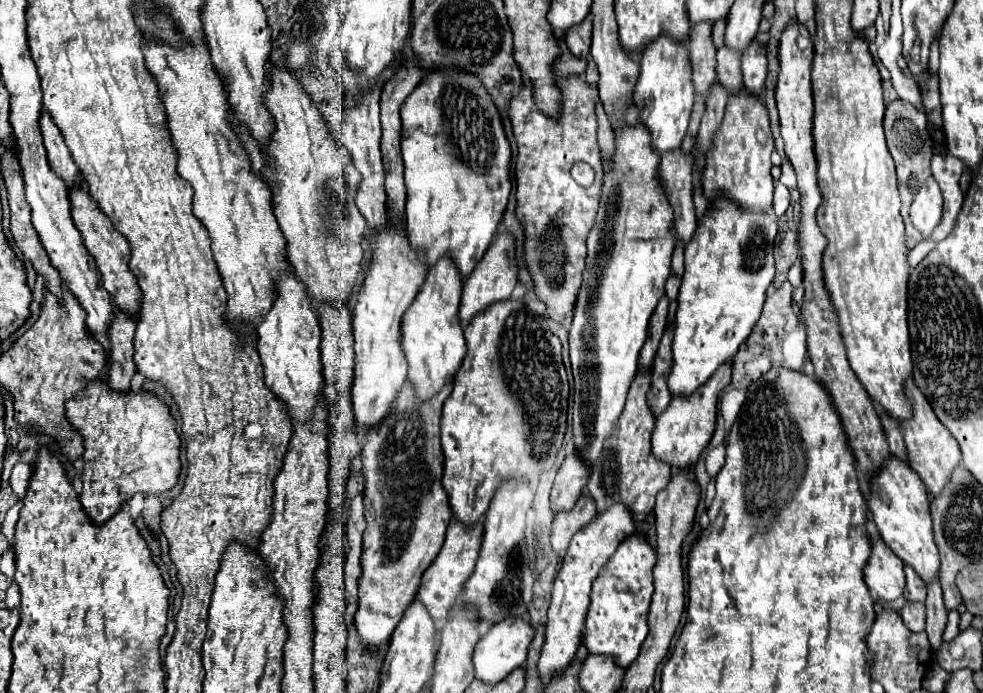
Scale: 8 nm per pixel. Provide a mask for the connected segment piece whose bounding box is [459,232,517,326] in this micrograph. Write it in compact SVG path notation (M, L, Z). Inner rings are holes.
M499 232L495 236L495 240L491 242L491 246L487 248L485 256L481 258L481 262L475 266L475 270L471 272L471 276L463 284L463 296L461 296L461 308L459 308L461 326L467 326L473 316L483 312L491 304L509 300L515 284L517 284L517 264L515 264L513 238L507 232Z

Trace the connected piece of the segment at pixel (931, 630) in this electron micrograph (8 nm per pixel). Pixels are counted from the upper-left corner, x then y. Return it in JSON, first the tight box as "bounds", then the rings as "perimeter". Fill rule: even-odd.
{"bounds":[925,582,947,652],"perimeter":[[[933,582],[927,586],[927,600],[925,600],[925,606],[927,606],[927,636],[929,636],[929,642],[931,642],[931,648],[937,652],[941,642],[943,642],[943,630],[945,630],[945,624],[947,624],[947,610],[943,606],[943,596],[941,596],[941,586],[939,582]]]}

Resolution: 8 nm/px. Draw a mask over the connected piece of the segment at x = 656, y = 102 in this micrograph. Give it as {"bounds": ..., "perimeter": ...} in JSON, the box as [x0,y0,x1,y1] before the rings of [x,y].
{"bounds":[633,36,695,156],"perimeter":[[[667,36],[655,40],[655,44],[649,44],[649,48],[643,52],[641,58],[641,74],[639,74],[639,84],[635,86],[633,100],[639,108],[639,122],[651,134],[653,152],[663,156],[665,152],[679,150],[681,140],[687,134],[689,114],[695,100],[693,84],[691,84],[691,64],[689,64],[687,48],[683,44],[671,42],[671,38],[667,40]]]}

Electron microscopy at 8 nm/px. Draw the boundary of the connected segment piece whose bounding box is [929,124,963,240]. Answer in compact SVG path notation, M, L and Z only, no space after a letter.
M929 124L929 134L933 138L931 172L933 172L933 178L939 184L943 200L945 200L941 222L933 230L931 238L933 240L943 240L947 234L951 234L953 224L955 224L957 214L959 214L961 204L963 204L963 192L959 188L959 178L961 178L961 172L963 172L963 162L959 158L951 156L949 150L945 148L945 136L943 136L941 126Z

